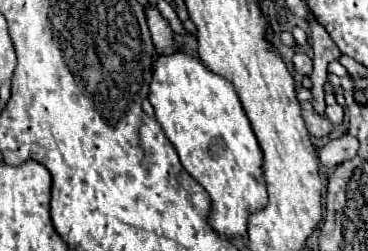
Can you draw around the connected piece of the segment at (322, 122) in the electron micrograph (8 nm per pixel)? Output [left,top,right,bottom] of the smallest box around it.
[302,101,332,137]

